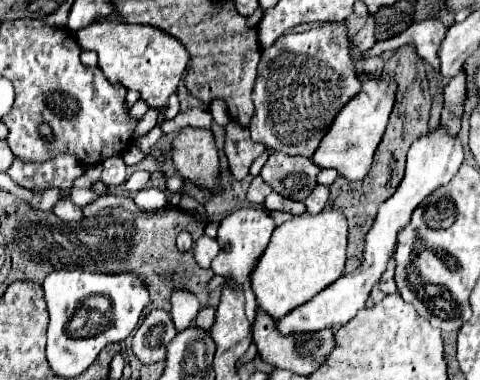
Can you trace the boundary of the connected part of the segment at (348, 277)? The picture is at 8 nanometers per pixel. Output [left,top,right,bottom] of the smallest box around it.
[277,126,463,336]

